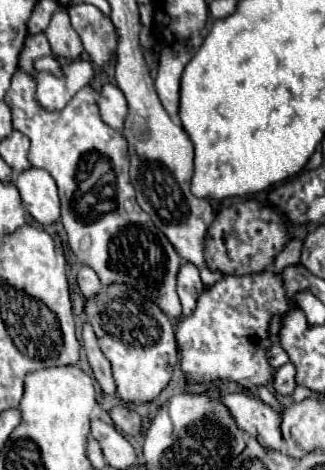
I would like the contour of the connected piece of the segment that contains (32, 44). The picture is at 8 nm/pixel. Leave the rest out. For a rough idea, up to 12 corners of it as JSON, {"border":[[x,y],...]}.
{"border":[[28,35],[20,53],[20,69],[34,73],[32,63],[52,55],[44,35]]}

